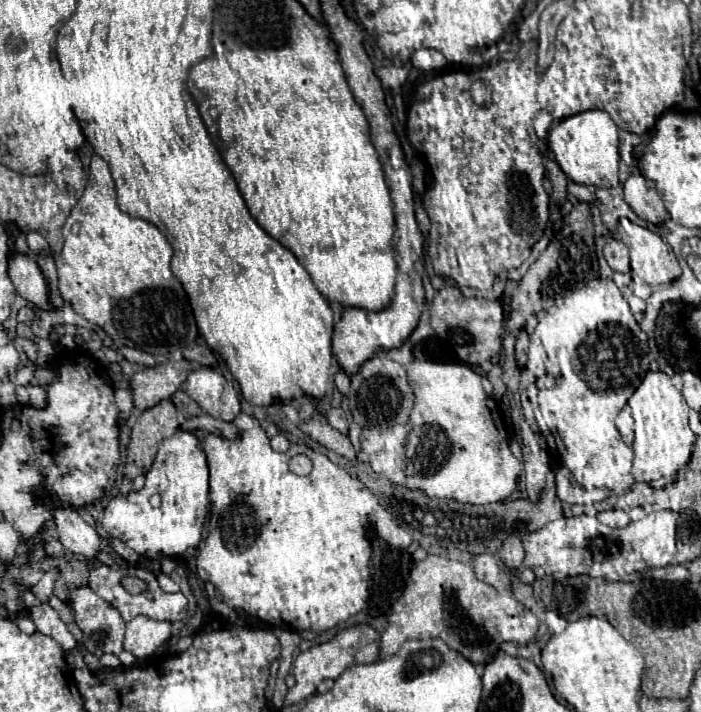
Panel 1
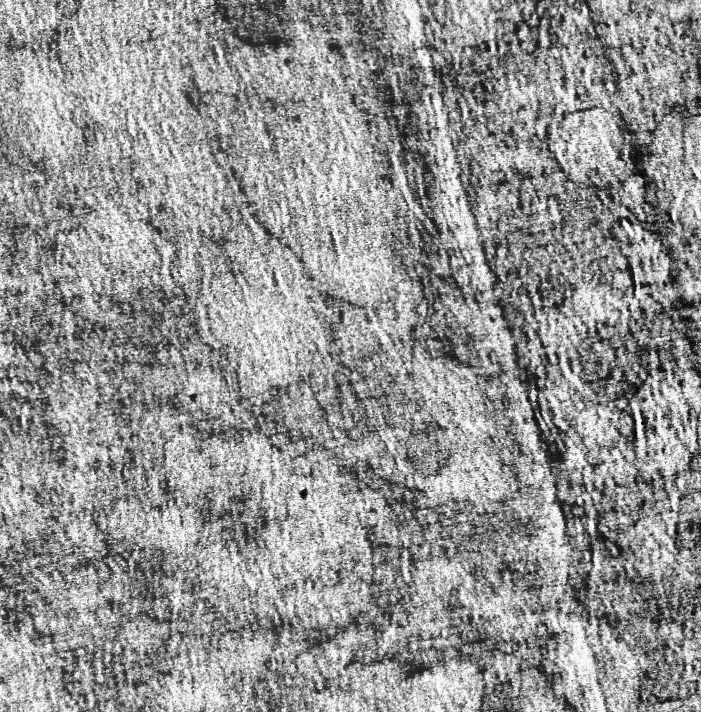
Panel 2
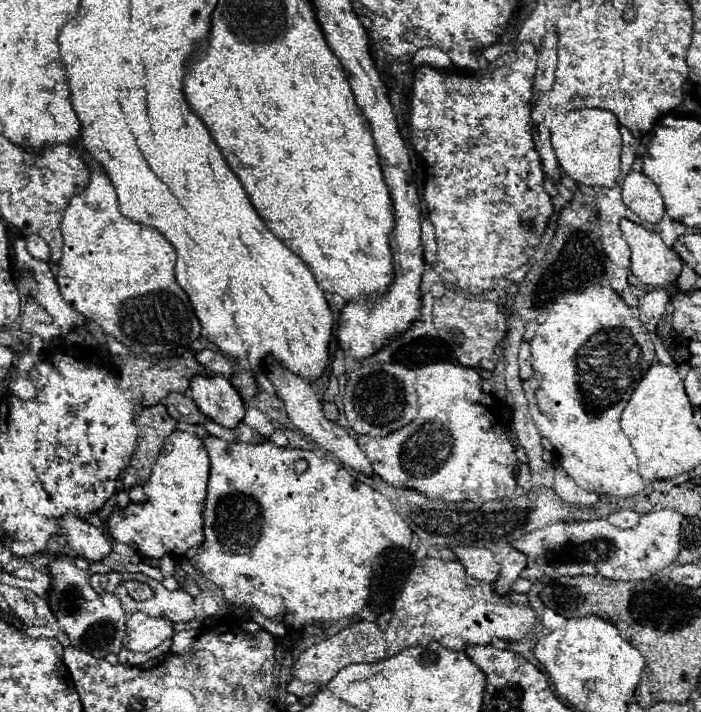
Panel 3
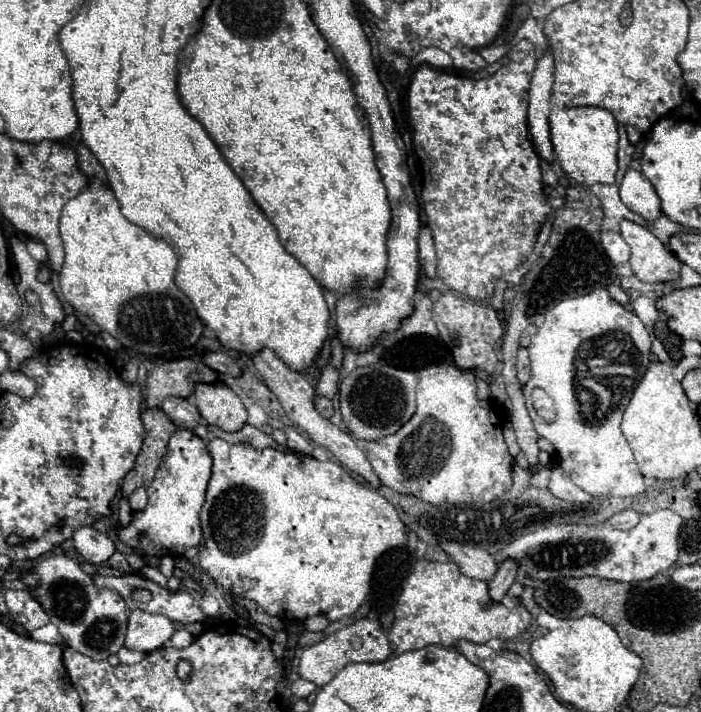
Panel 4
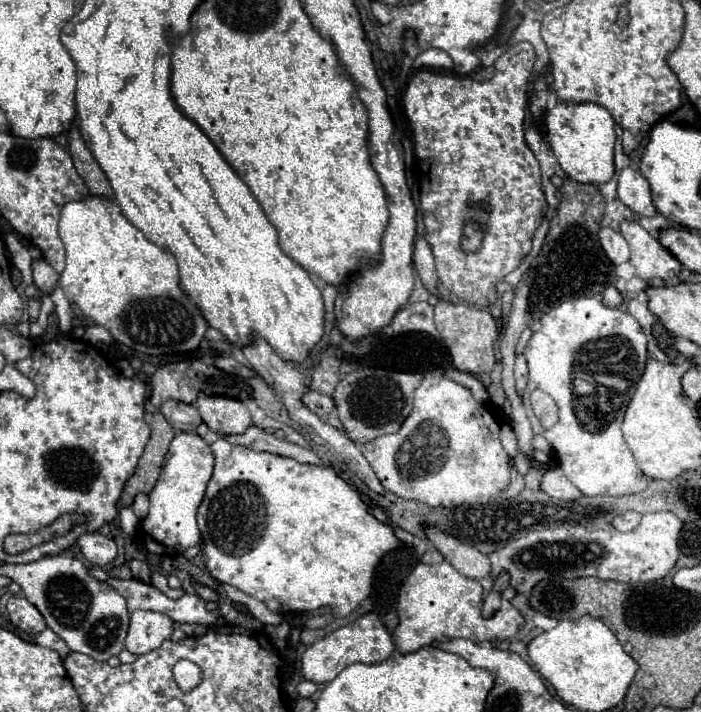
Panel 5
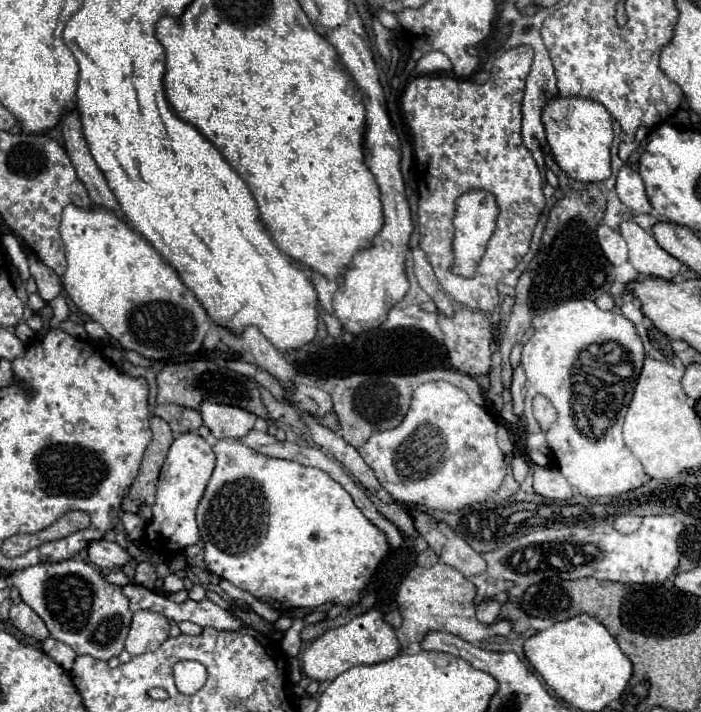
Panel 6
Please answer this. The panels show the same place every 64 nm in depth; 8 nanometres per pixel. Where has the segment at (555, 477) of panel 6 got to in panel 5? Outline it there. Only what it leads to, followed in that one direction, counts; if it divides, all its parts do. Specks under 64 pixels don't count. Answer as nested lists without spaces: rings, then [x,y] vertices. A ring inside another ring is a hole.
[[[548,468],[544,472],[542,482],[540,482],[540,490],[552,498],[564,500],[564,502],[572,502],[582,496],[582,492],[562,474],[560,468]]]

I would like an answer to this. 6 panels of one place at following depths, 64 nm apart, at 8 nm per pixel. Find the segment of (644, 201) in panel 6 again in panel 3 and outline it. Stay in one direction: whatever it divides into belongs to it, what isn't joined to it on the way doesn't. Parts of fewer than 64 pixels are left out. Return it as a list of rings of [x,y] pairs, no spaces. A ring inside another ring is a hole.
[[[628,172],[622,182],[622,200],[636,216],[646,222],[658,222],[664,216],[664,200],[656,184],[642,172]]]

